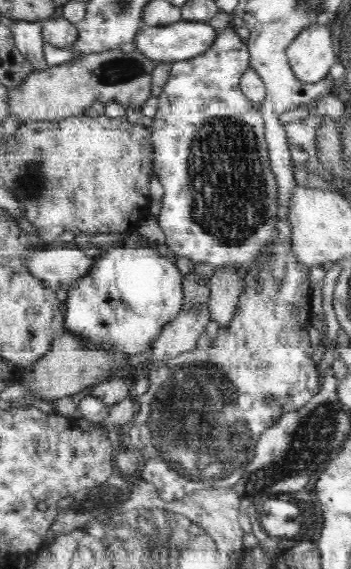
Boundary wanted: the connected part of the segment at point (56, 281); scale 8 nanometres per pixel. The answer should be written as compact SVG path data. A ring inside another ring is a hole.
M55 244L50 249L37 247L30 253L29 269L34 277L46 281L54 292L58 289L68 289L71 284L93 269L92 257L82 253L78 246Z

